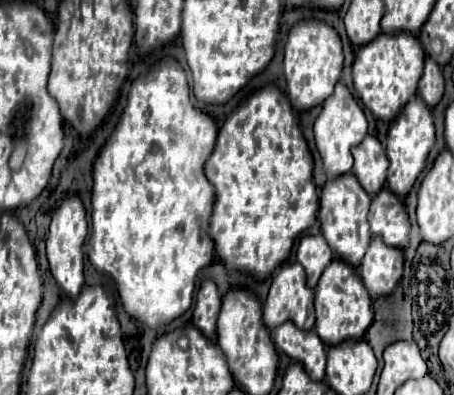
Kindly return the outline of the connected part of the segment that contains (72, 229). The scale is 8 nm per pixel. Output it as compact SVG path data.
M78 194L68 196L52 214L50 220L50 234L46 240L46 256L50 262L50 272L56 278L56 282L62 286L62 290L68 296L78 296L82 284L84 284L84 240L88 236L88 222L86 222L86 210Z

